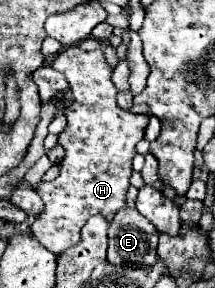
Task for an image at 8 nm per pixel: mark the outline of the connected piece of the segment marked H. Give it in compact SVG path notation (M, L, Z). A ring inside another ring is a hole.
M68 46L52 62L52 68L62 72L72 84L74 102L66 110L68 126L58 136L66 150L60 162L60 176L52 182L42 182L38 192L44 200L44 210L32 222L32 234L50 252L64 252L80 240L80 228L92 214L102 212L108 220L126 206L130 186L134 146L144 138L148 126L146 114L134 114L116 104L116 86L112 84L112 68L102 50L86 52L78 46Z

